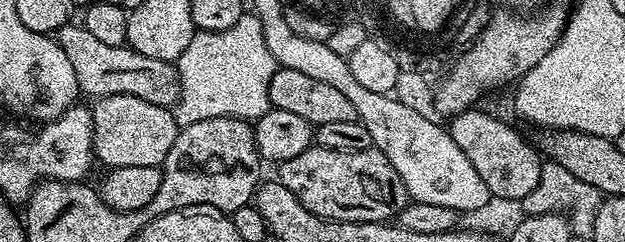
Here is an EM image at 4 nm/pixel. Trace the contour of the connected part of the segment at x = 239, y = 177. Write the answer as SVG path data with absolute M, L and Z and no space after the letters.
M237 117L209 118L180 128L177 139L163 161L160 190L157 191L147 208L150 218L189 208L210 209L230 214L238 207L250 204L258 188L261 176L257 171L261 166L259 150L255 145L255 132L248 120Z

